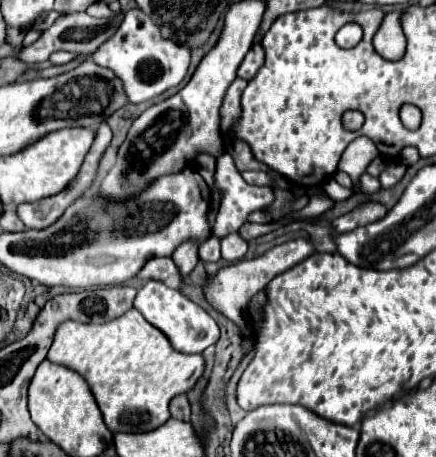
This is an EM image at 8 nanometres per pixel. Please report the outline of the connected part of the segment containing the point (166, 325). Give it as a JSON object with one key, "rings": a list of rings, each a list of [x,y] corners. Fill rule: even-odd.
{"rings":[[[151,280],[138,291],[134,307],[146,317],[148,323],[152,323],[154,327],[158,327],[168,341],[174,345],[174,349],[184,351],[188,354],[202,353],[208,345],[214,345],[218,341],[220,329],[218,323],[194,301],[190,301],[184,293],[180,293],[178,289],[170,289],[160,281]],[[210,333],[216,333],[210,337]]]}

